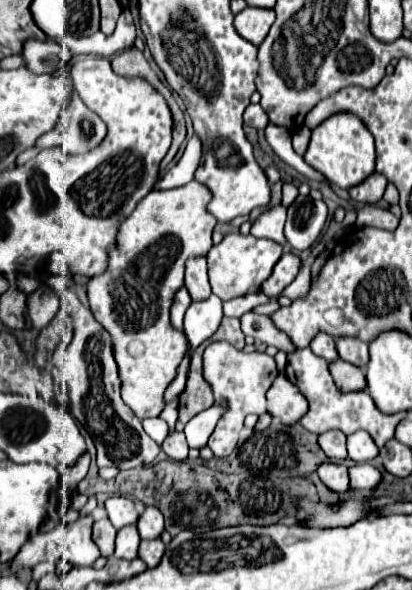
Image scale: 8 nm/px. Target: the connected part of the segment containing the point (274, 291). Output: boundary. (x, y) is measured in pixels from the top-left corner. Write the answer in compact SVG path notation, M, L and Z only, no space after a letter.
M283 253L281 259L277 261L275 269L273 269L273 275L263 281L261 291L263 291L267 297L279 295L279 293L297 277L299 267L301 267L301 261L299 261L297 255L293 255L293 253Z

